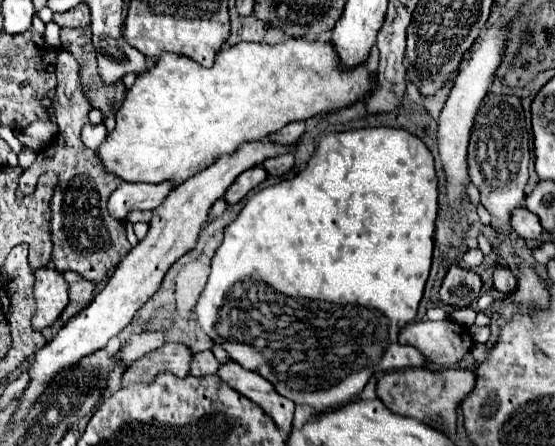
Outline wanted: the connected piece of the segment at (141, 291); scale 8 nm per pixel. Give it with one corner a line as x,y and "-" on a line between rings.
252,141
242,143
232,155
222,155
214,165
210,165
206,171
186,179
186,183
178,185
168,193
168,197
152,211
152,221
148,235
138,241
136,247
130,249
130,253
120,261
114,275
108,279
106,287
94,297
94,301
82,309
76,317
72,317
58,333
56,337
46,343
42,349
36,351
34,363
30,367
30,383
24,391
22,407
18,409
16,419
22,419
26,411
32,407
32,399
42,395
42,387
54,379
58,369
70,367
70,363
76,363
76,359
82,359
102,347
110,341
110,337
118,335
134,317
134,313
158,291
166,271
172,267
176,259
180,259
184,253
194,249
198,241
198,233
202,231
204,223
208,221
210,207
216,203
218,197
226,193
226,189
234,183
234,179
246,171
248,167
260,165
262,161
270,157
278,157
288,153
288,145
272,143
272,141

